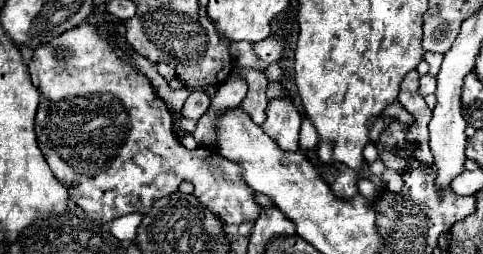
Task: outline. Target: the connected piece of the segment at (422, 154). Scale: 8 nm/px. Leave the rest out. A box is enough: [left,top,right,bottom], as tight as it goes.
[398,70,433,165]

